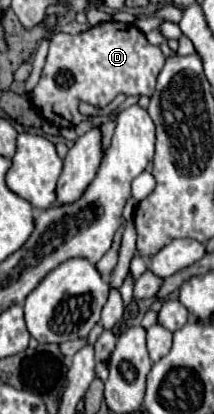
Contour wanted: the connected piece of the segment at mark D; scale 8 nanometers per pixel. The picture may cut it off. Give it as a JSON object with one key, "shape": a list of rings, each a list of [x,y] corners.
{"shape":[[[107,21],[77,35],[59,33],[49,41],[47,63],[37,87],[33,89],[31,103],[43,109],[43,115],[59,127],[77,125],[91,119],[79,113],[77,107],[81,101],[103,109],[119,93],[151,97],[163,63],[165,55],[161,49],[151,45],[145,35],[129,23]]]}

